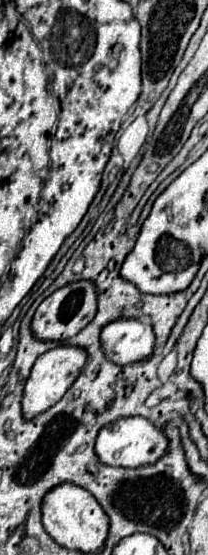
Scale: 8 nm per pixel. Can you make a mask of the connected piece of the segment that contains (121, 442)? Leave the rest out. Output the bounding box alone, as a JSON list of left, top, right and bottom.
[95,417,167,467]

